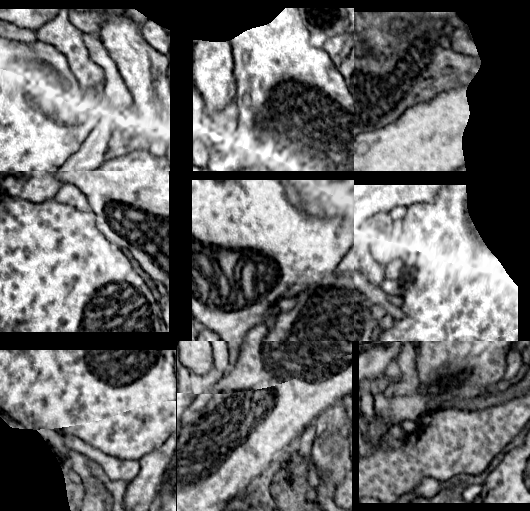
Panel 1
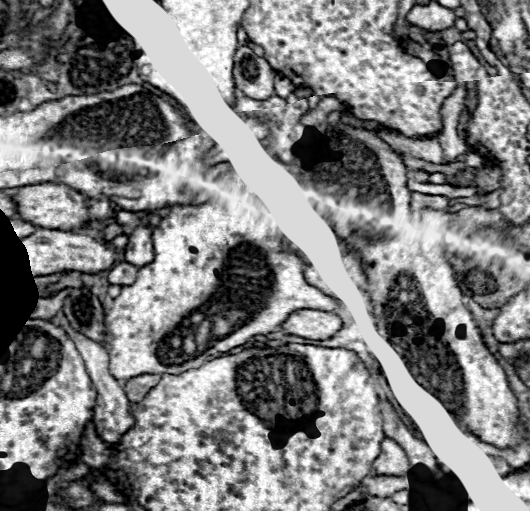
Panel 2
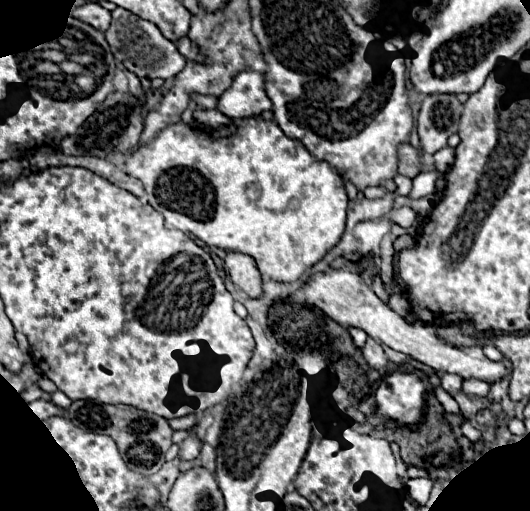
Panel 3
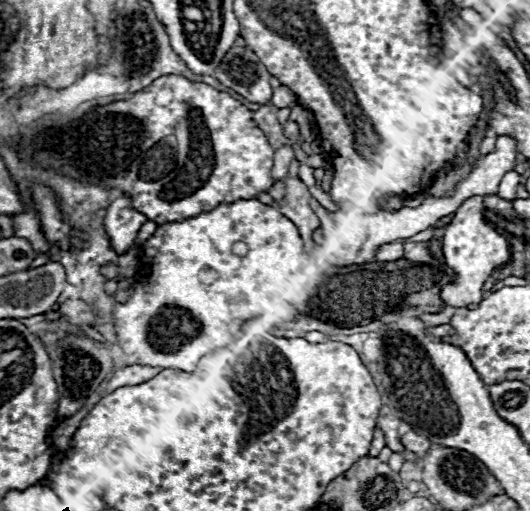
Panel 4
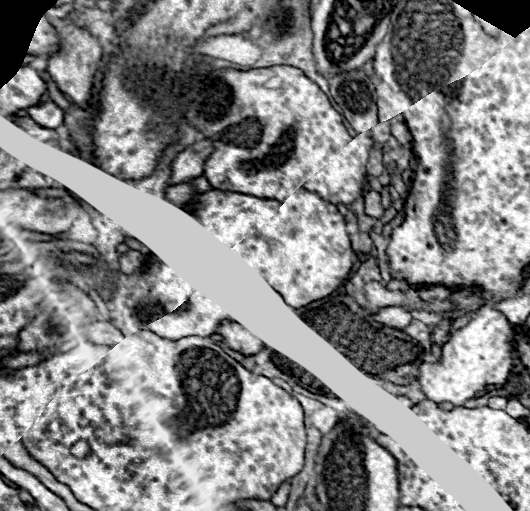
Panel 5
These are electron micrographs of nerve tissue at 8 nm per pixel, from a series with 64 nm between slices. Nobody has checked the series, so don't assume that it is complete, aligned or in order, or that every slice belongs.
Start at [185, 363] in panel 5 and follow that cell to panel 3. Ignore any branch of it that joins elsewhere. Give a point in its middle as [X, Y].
[114, 308]

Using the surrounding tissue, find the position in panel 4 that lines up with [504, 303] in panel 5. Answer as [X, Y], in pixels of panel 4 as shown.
[472, 183]

